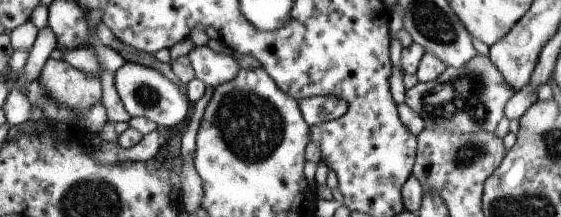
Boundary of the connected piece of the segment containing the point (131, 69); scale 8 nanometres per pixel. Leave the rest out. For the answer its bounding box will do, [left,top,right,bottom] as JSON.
[114,62,193,128]

